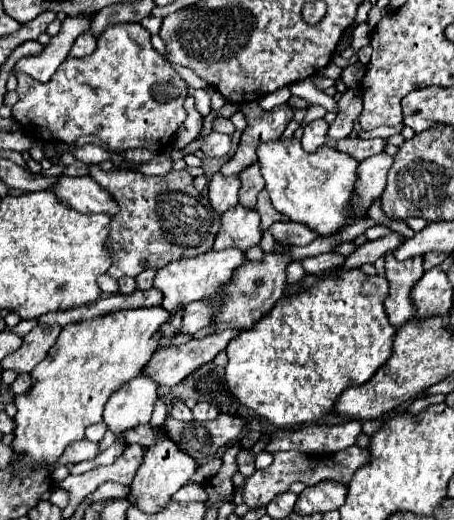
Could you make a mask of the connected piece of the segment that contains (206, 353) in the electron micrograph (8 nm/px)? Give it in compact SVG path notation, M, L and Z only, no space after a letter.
M226 329L214 335L208 335L204 339L192 339L178 347L168 347L166 351L158 351L152 355L146 373L158 383L172 387L180 383L186 375L190 375L194 369L202 367L204 363L212 361L218 351L224 351L228 341L238 335L240 329Z

